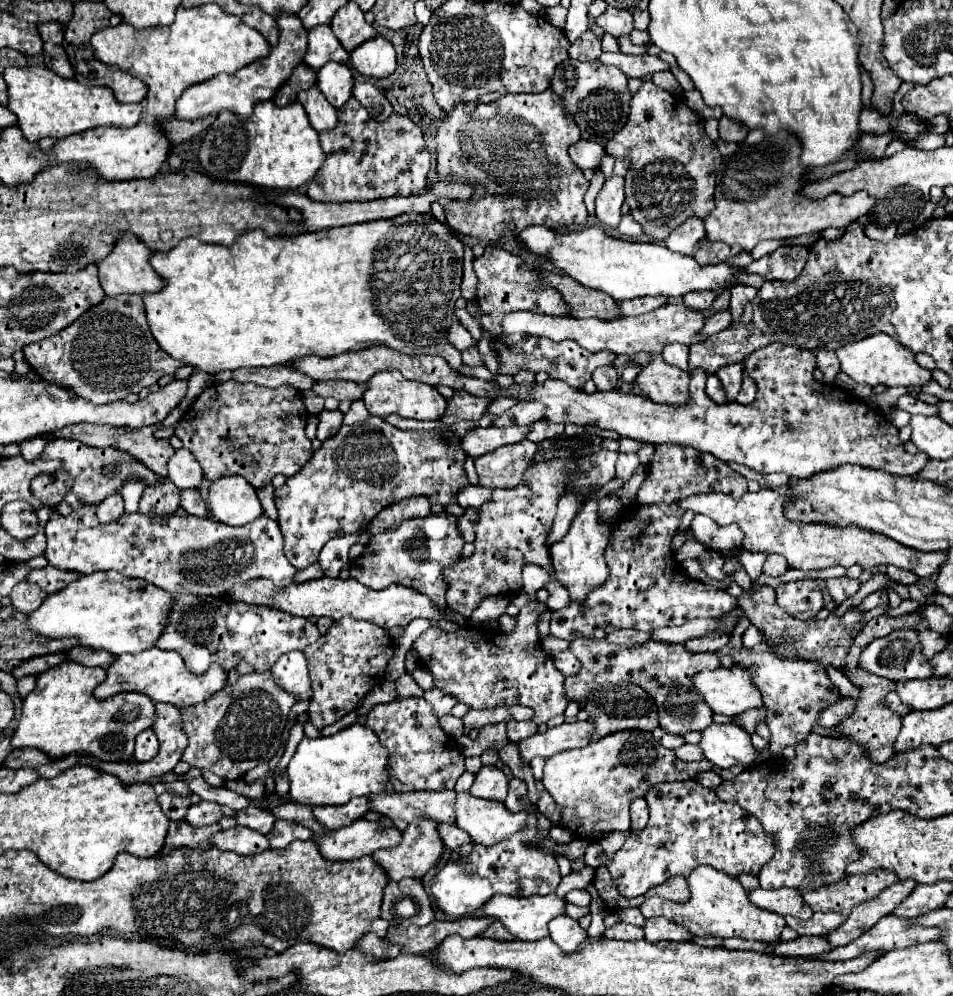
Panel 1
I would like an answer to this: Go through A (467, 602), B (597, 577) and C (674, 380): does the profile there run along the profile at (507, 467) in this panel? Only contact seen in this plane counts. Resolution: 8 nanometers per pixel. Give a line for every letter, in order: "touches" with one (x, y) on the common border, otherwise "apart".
A: touches (518, 483)
B: apart
C: apart

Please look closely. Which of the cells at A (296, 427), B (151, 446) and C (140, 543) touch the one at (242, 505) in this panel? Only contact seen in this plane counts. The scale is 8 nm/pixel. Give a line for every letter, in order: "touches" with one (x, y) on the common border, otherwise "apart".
A: touches (237, 475)
B: apart
C: touches (234, 525)

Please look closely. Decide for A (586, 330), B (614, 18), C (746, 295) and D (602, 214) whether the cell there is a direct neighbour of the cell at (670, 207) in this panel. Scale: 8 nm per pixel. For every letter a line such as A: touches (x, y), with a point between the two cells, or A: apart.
A: apart
B: apart
C: apart
D: touches (624, 189)

